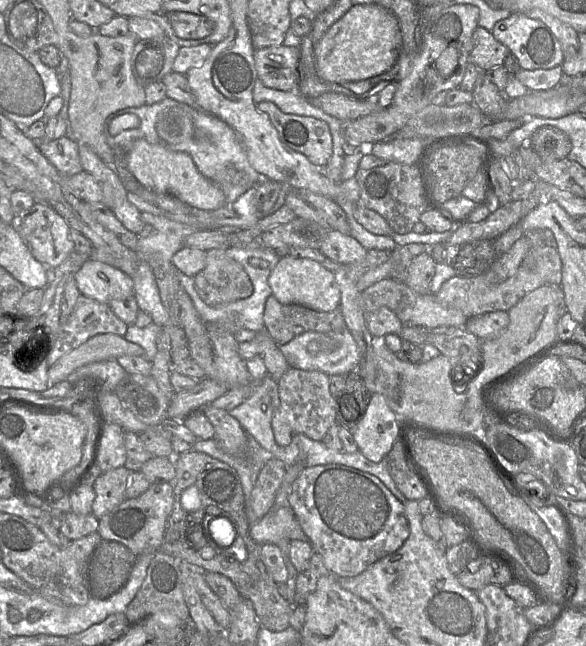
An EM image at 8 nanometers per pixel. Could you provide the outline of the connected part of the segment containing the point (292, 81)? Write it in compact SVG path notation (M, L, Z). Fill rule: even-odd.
M295 46L266 47L254 52L257 78L264 86L282 91L297 91L300 48Z

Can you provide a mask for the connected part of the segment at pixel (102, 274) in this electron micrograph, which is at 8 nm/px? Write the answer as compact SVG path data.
M87 259L74 278L82 296L101 303L135 296L134 280L130 276L98 260Z

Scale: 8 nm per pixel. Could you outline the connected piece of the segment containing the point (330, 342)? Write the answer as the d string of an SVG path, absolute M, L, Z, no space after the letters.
M345 328L333 332L304 332L279 348L290 367L309 371L321 371L329 376L347 375L356 371L361 363L361 352L351 332Z

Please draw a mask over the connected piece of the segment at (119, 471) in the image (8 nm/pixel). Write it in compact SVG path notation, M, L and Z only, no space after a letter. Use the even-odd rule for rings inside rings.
M125 466L103 472L94 483L95 500L92 513L101 519L125 499L125 490L129 485L131 471Z

